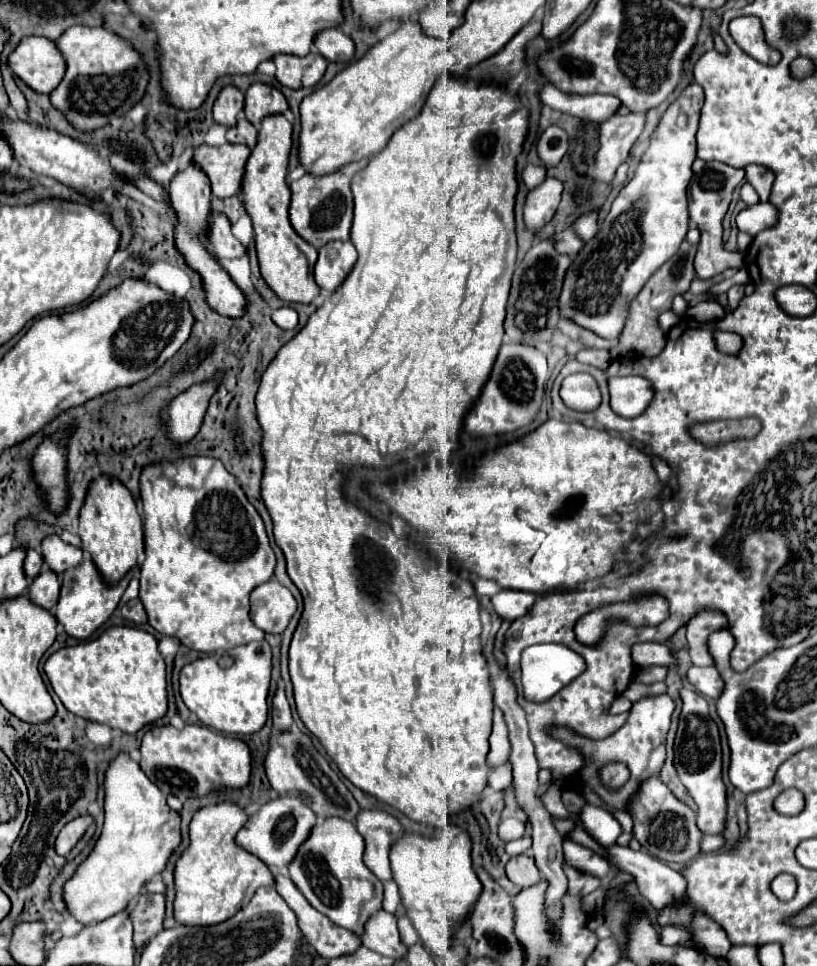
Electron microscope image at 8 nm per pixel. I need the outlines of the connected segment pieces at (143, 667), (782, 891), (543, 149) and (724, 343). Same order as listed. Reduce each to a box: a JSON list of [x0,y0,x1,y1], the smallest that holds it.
[[44,627,168,733],[770,873,796,901],[536,125,570,167],[716,331,742,353]]

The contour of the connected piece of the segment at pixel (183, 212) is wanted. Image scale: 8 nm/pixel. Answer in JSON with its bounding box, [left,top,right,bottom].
[168,163,248,319]

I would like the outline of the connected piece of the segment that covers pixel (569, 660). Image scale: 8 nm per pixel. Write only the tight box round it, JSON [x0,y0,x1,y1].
[522,645,586,701]

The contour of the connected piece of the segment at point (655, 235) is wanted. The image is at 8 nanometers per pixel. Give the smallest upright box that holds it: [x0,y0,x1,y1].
[560,83,704,339]

